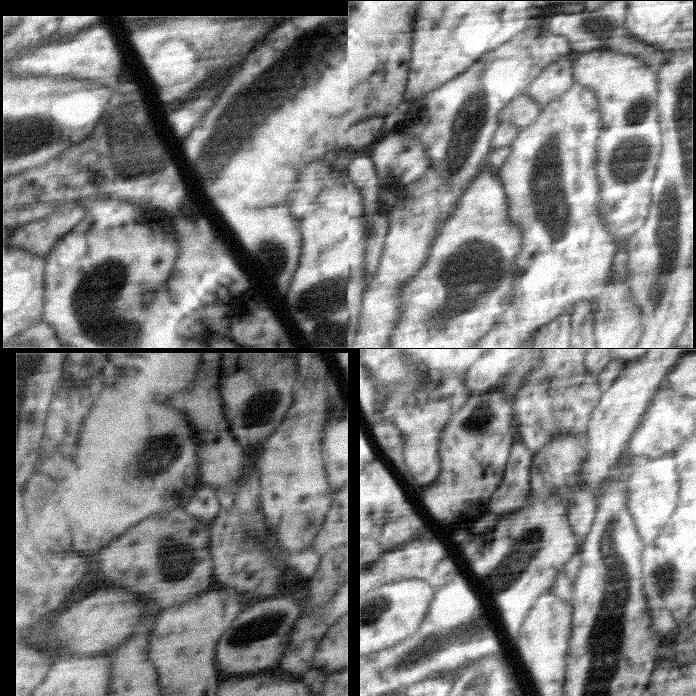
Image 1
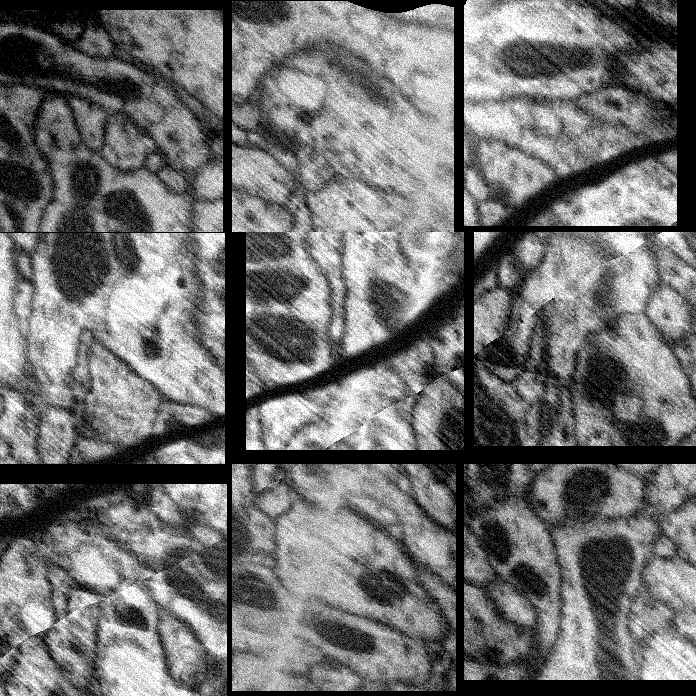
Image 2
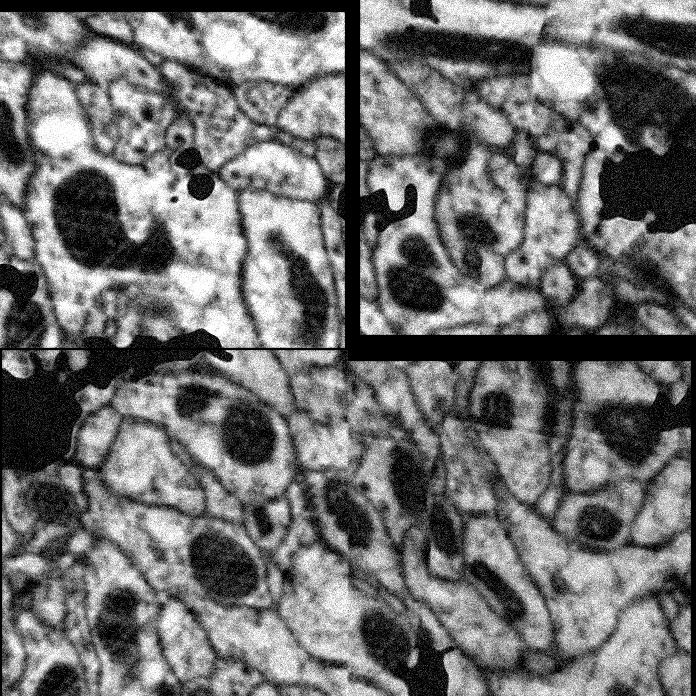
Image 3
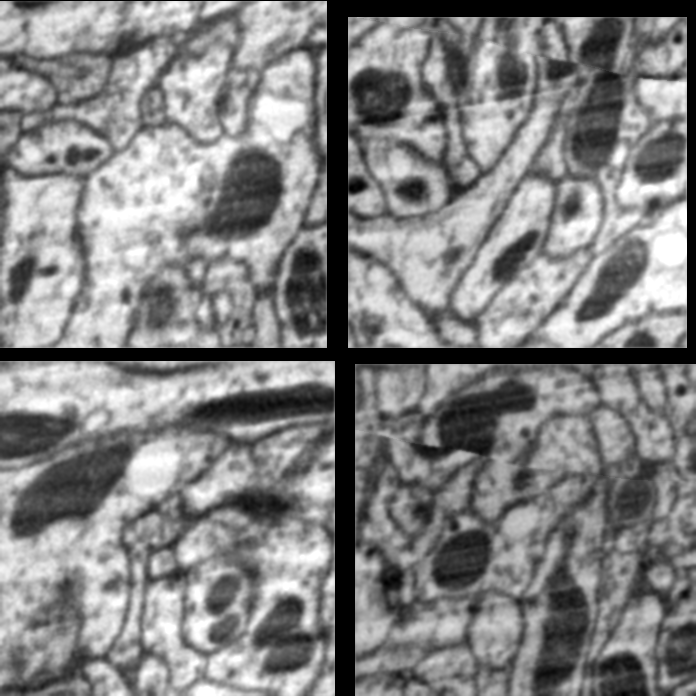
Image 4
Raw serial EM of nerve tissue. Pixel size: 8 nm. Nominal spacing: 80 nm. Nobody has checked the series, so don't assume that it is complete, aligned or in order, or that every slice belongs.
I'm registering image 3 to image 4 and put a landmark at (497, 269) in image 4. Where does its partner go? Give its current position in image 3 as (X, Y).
(517, 600)

